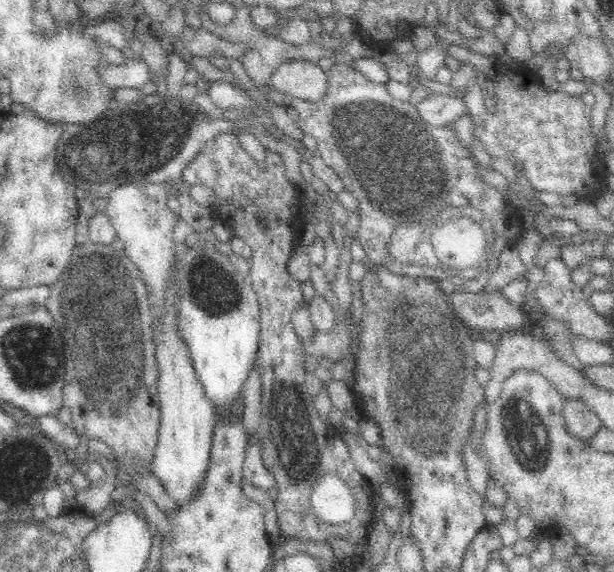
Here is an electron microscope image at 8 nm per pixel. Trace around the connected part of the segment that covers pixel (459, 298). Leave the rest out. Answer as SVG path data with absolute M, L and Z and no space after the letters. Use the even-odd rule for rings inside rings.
M458 287L449 296L460 322L467 328L478 329L489 336L510 330L524 330L526 321L530 320L527 310L513 305L501 289L468 293Z

